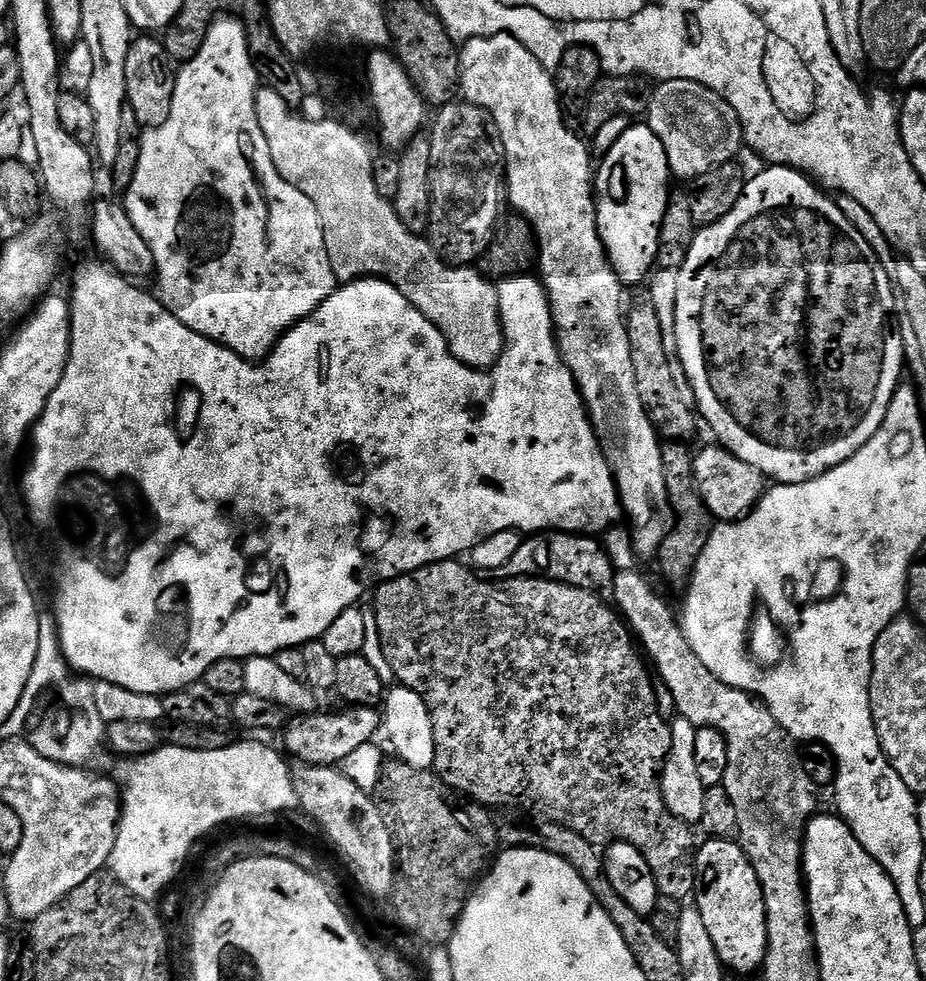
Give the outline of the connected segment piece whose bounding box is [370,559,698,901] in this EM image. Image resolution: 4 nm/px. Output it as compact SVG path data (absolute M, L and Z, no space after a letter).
M455 559L427 564L376 585L371 597L373 600L370 615L378 622L382 654L386 654L386 662L390 662L395 683L399 687L417 692L432 715L436 775L446 781L453 793L460 795L461 792L464 798L489 809L523 810L529 814L545 816L548 820L574 830L574 834L582 834L582 838L597 846L634 846L634 850L638 850L642 858L646 858L646 866L650 866L650 874L654 874L656 889L665 901L684 900L687 896L689 899L696 890L698 839L692 833L695 832L693 825L671 816L662 798L660 772L670 754L672 730L669 721L664 721L664 716L660 713L660 704L656 701L655 690L652 689L653 677L634 643L633 633L627 623L621 619L615 607L609 606L593 592L543 578L501 579L500 584L491 584L488 581L491 579L481 578L467 563L460 563L464 562Z

